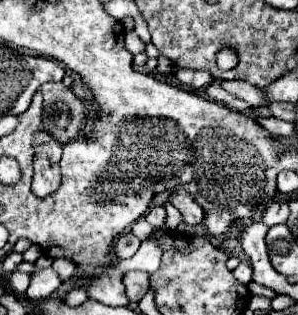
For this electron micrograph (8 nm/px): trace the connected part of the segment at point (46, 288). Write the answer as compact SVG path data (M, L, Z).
M50 267L50 269L42 269L38 273L32 275L30 279L30 287L26 291L26 295L30 299L46 299L50 297L52 291L56 291L60 287L60 277L58 273Z

